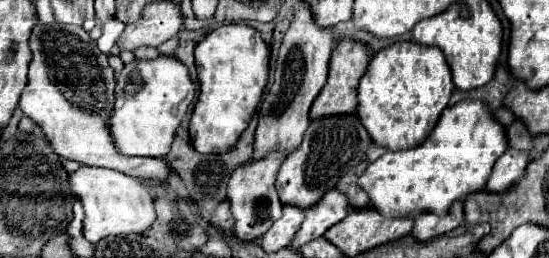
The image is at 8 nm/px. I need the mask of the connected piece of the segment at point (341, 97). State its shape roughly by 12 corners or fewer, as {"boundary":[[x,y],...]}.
{"boundary":[[344,37],[310,119],[356,111],[370,63],[362,41]]}

